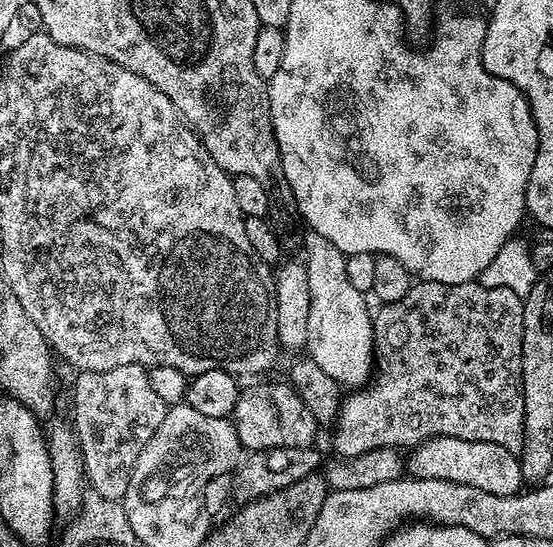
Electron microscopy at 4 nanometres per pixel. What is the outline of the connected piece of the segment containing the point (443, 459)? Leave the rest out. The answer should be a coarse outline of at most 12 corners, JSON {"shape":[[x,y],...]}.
{"shape":[[433,437],[407,473],[491,495],[523,489],[518,454],[495,443]]}

